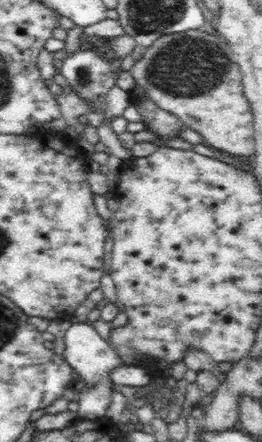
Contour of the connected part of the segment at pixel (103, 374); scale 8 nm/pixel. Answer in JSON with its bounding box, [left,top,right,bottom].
[61,323,121,419]

